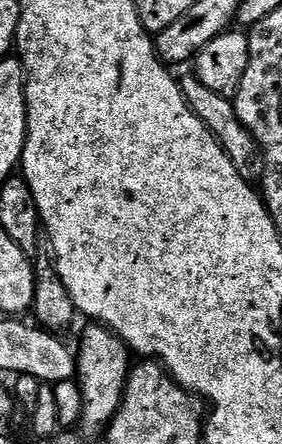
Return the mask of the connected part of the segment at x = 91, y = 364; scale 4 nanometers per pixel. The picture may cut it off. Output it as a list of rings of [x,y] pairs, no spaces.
[[[89,324],[85,335],[81,338],[81,351],[76,351],[77,373],[76,381],[85,397],[83,422],[89,426],[108,427],[110,420],[117,415],[121,407],[121,397],[125,394],[125,381],[129,378],[131,369],[131,351],[121,337],[106,326]]]

